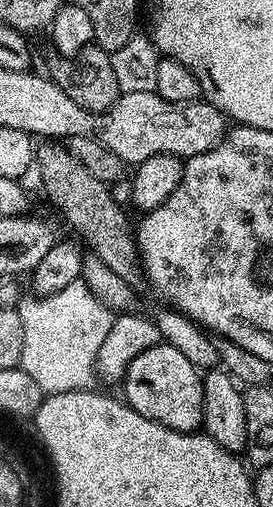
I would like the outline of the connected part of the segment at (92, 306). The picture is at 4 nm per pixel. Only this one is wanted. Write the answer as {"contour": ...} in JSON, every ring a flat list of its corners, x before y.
{"contour":[[83,280,68,284,53,295,29,297,18,303,22,316,22,360,19,369,24,370,45,395,95,387,98,382,98,348,102,348,106,332,110,332,113,311,90,292]]}

